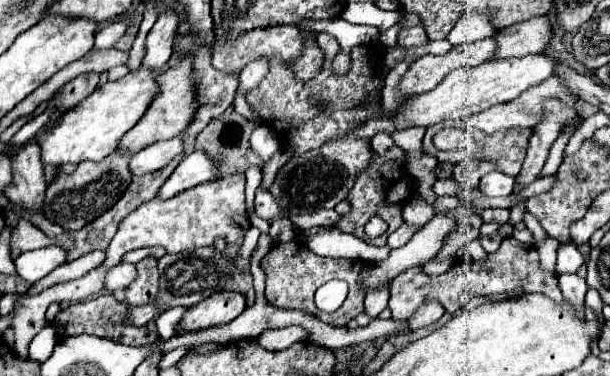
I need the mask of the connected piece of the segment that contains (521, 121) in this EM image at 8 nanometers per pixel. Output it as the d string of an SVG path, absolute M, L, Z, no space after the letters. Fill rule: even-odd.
M546 79L540 85L534 85L526 89L518 99L512 99L510 103L494 105L480 113L476 117L476 123L482 131L494 133L500 129L512 129L512 127L534 127L542 121L542 99L544 97L556 97L570 107L576 105L578 97L568 93L562 79Z

